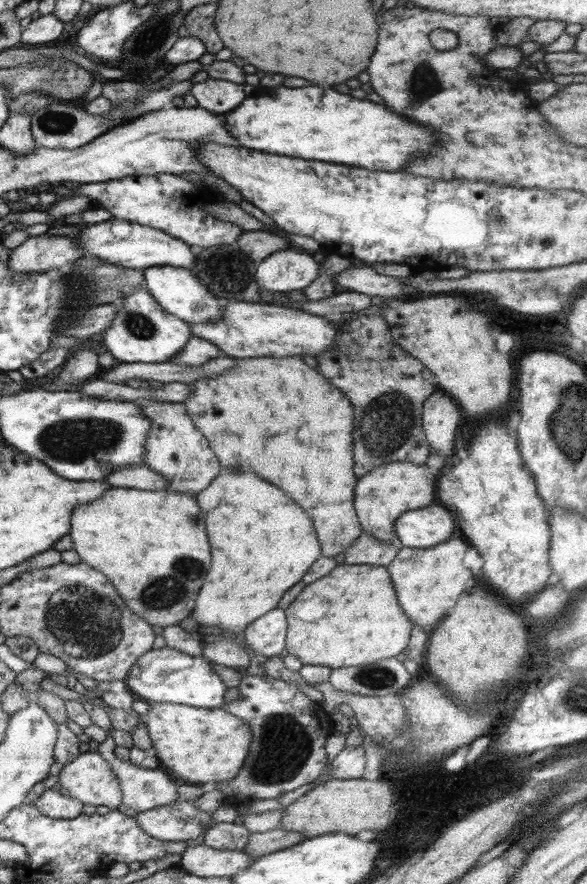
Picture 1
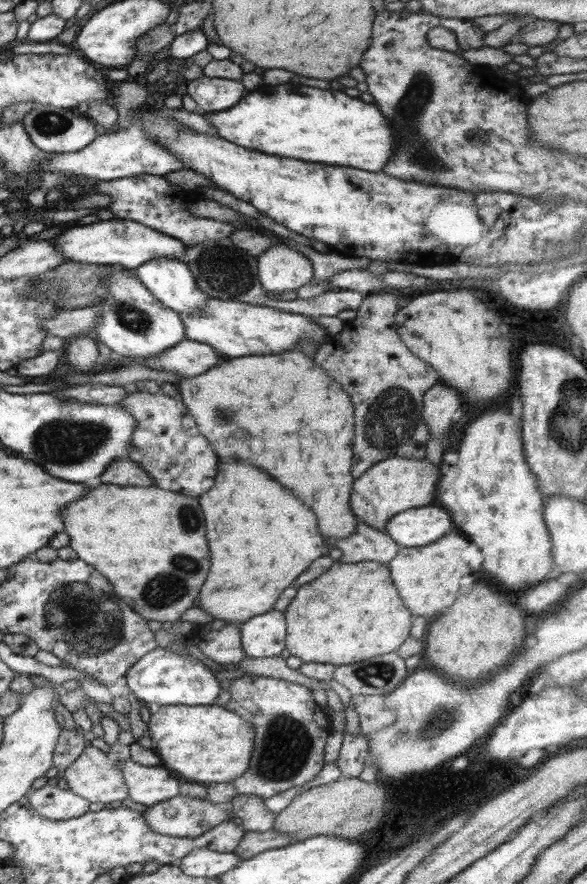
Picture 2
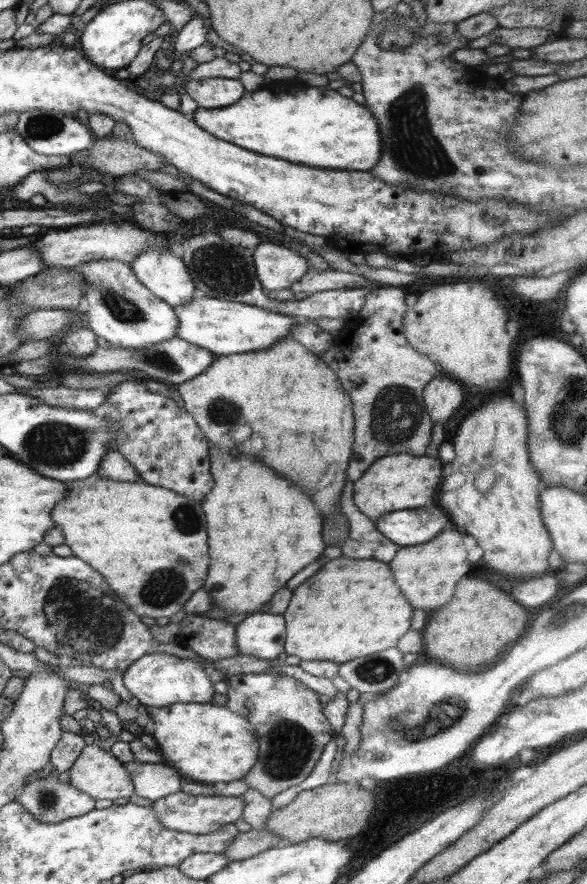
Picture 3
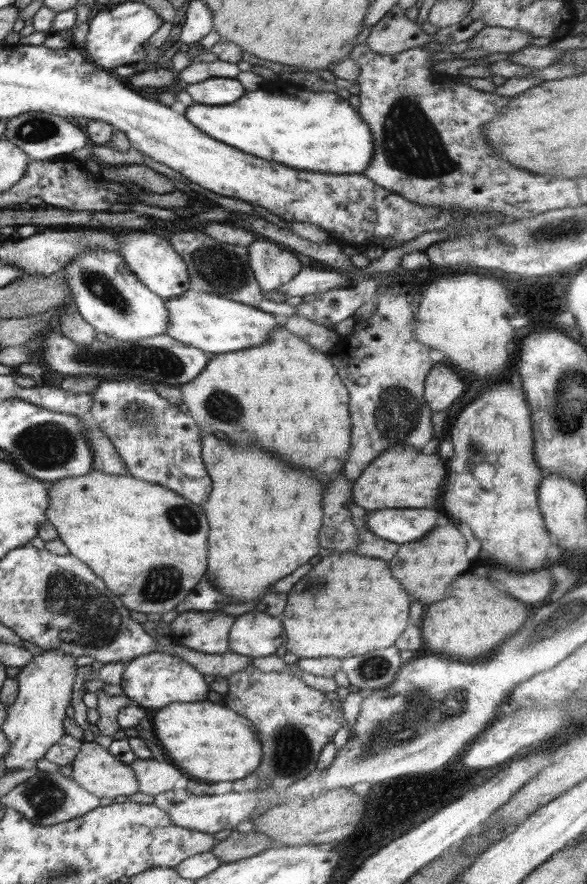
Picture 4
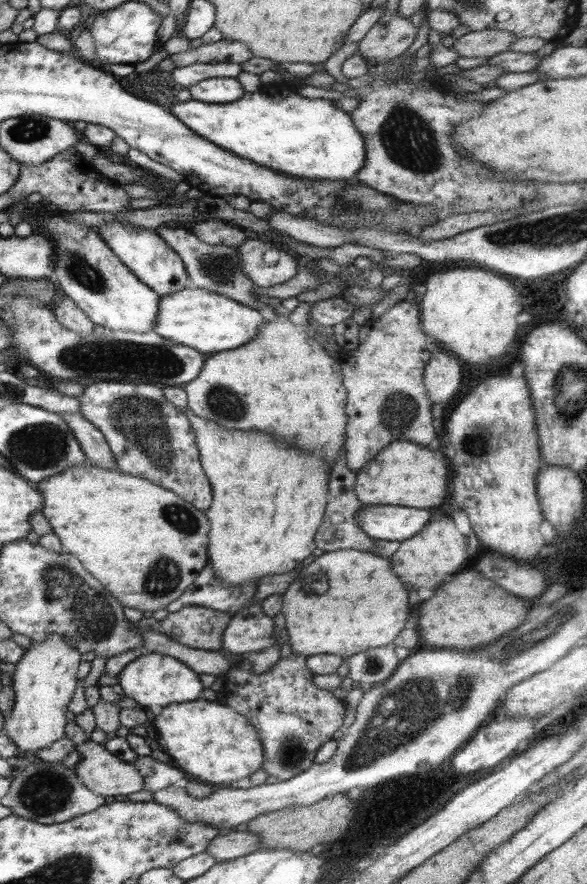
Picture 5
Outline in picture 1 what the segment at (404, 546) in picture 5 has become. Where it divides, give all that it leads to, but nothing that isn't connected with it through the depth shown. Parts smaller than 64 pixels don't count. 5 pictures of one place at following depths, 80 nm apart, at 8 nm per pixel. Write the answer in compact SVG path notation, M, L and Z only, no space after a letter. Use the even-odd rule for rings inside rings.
M456 533L446 543L433 548L402 547L393 562L388 564L387 570L402 610L425 631L430 632L430 628L433 629L444 616L448 616L448 612L452 612L456 606L460 594L468 589L466 582L472 578L472 572L462 562L466 548L468 544Z

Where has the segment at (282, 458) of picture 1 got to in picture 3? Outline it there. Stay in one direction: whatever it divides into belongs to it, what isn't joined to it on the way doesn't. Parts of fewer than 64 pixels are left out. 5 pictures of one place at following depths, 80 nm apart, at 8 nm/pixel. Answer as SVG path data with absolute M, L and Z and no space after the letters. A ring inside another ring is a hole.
M292 335L279 342L280 344L260 352L216 356L202 374L176 385L175 390L182 396L184 408L193 414L196 424L212 446L226 450L238 448L244 454L260 458L270 468L284 474L288 480L306 486L304 490L312 494L312 500L320 508L322 518L330 519L339 527L348 523L346 517L342 518L337 512L337 508L346 484L346 466L353 457L355 418L352 401L336 372L332 372L332 368L328 368L328 364L324 364L320 356L310 352L300 342L292 340ZM334 464L338 468L338 476L326 476L328 468L332 468Z

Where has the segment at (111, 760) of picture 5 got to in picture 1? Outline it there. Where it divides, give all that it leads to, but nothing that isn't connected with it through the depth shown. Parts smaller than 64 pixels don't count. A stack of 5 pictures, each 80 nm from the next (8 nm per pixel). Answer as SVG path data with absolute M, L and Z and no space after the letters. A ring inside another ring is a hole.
M88 748L65 764L58 776L58 787L66 788L68 794L84 804L116 810L123 802L119 780L100 751Z

